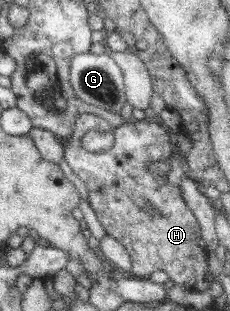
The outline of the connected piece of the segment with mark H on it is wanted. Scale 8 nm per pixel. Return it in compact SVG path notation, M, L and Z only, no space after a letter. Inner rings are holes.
M82 113L76 115L72 132L70 133L70 136L67 138L67 143L64 146L63 158L66 161L66 164L72 170L72 172L78 177L79 185L81 187L84 187L84 189L86 190L88 194L86 201L94 211L96 219L103 227L105 235L113 237L113 239L119 241L119 243L121 243L121 246L125 249L125 252L129 255L129 258L131 259L130 271L133 274L133 276L135 276L135 278L149 280L149 276L151 275L151 273L160 270L161 272L165 272L165 274L167 274L167 277L169 277L169 283L172 284L173 282L175 286L178 286L183 290L195 290L197 292L203 292L209 288L209 285L211 285L212 277L209 275L209 271L207 271L207 250L202 241L202 238L200 237L200 227L198 226L196 217L192 214L192 211L186 206L184 199L181 197L180 189L177 186L169 183L166 175L164 176L158 174L157 172L154 172L151 168L148 168L146 166L148 165L148 163L158 163L158 161L166 161L166 159L168 159L174 152L176 152L173 141L174 137L170 134L168 128L165 127L157 119L125 121L120 126L113 128L110 126L110 123L105 118L99 117L98 114L93 115L88 113ZM93 128L98 129L99 131L111 130L112 134L114 135L114 143L112 144L111 149L101 153L91 153L89 151L85 151L81 147L80 137L83 135L83 133Z

